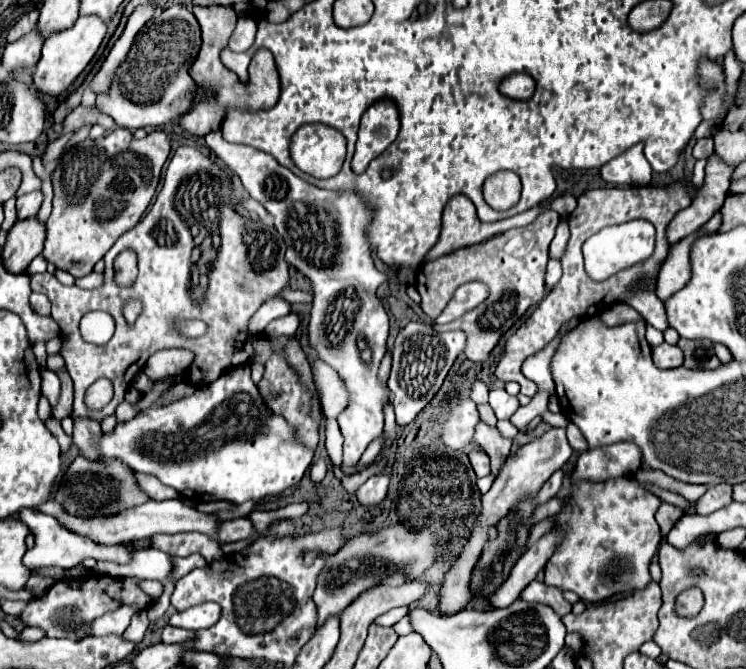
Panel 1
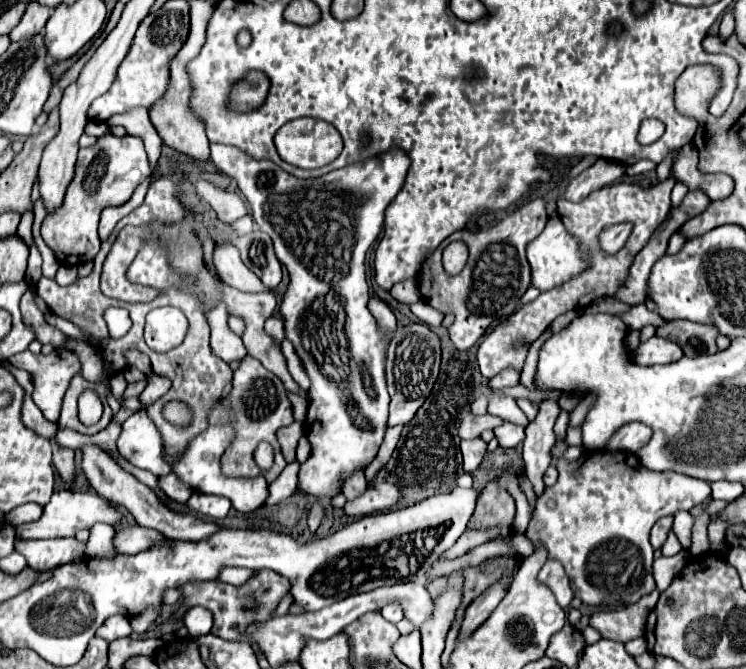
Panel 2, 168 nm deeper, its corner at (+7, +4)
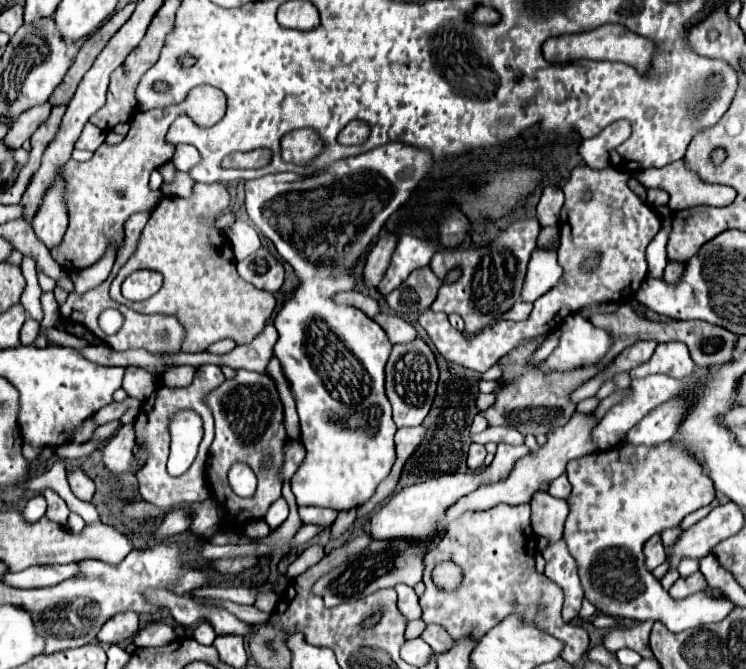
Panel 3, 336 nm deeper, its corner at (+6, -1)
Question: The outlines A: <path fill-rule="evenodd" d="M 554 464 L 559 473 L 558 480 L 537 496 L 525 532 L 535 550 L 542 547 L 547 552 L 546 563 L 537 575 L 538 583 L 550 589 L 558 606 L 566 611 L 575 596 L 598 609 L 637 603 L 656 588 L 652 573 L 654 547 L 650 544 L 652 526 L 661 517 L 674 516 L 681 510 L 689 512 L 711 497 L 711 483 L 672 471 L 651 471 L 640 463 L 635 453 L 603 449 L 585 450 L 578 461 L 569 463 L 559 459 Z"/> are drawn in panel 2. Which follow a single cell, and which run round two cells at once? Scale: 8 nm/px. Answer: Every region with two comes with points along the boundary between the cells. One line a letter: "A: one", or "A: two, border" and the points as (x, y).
A: two, border (547, 560), (555, 560), (561, 565), (568, 577), (569, 587), (574, 596)

